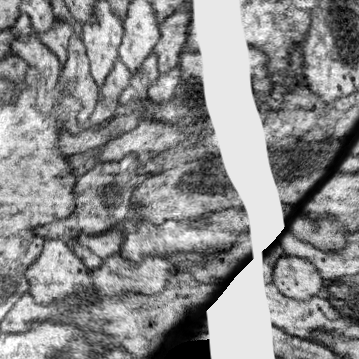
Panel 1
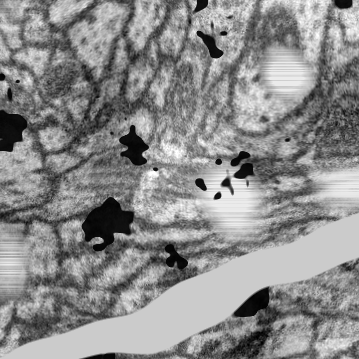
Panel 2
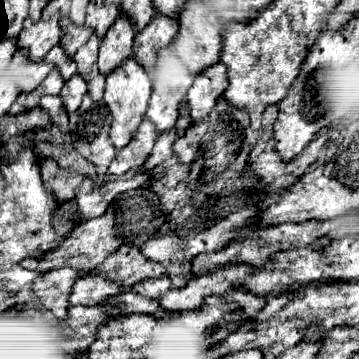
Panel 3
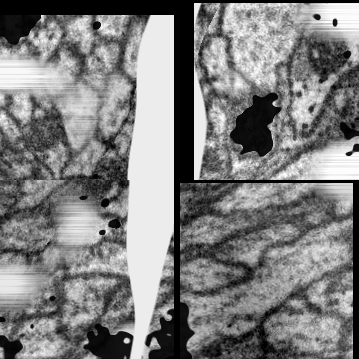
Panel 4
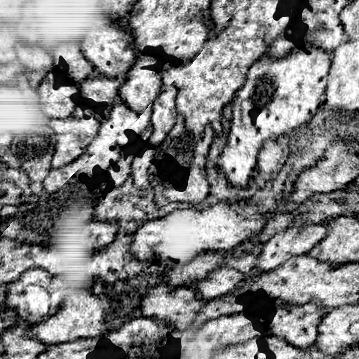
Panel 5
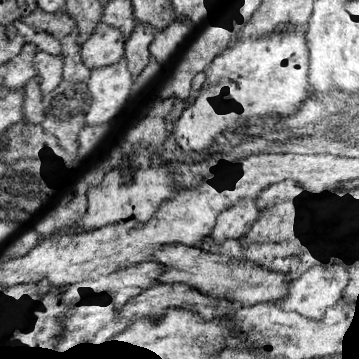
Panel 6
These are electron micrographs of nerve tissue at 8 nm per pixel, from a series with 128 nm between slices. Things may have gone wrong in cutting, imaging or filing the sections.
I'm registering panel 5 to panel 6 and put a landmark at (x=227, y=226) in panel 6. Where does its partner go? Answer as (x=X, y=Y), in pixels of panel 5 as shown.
(x=248, y=270)

